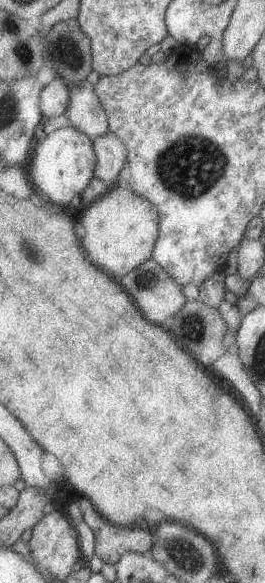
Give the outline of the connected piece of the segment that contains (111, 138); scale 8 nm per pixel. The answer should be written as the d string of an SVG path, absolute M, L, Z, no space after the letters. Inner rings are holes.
M115 133L95 137L92 142L97 158L94 177L101 179L109 188L120 184L119 173L127 161L128 154L125 143Z

